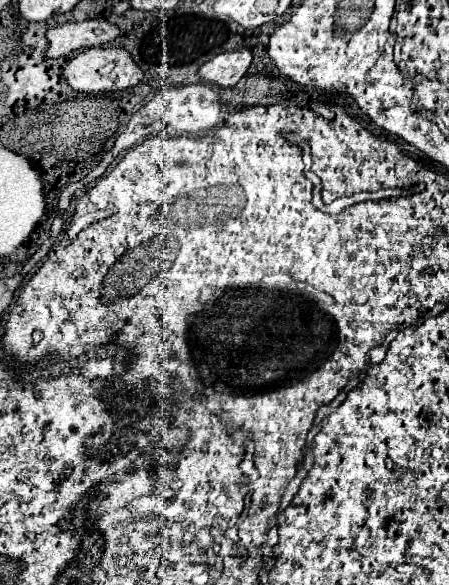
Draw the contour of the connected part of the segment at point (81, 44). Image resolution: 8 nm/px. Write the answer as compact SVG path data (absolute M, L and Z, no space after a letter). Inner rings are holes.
M83 20L83 22L67 22L63 26L55 26L47 30L49 40L49 58L71 56L75 52L83 52L93 46L103 46L113 42L119 36L119 26L107 20Z

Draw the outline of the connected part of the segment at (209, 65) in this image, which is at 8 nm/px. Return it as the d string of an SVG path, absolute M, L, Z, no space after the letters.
M237 50L237 52L223 52L205 62L199 68L199 76L207 82L213 82L217 86L235 86L249 70L251 66L251 52L249 50Z

